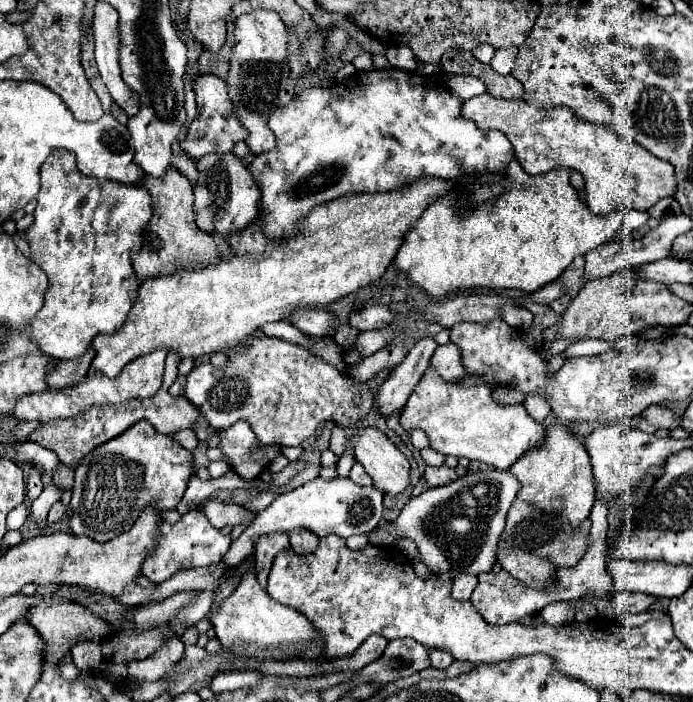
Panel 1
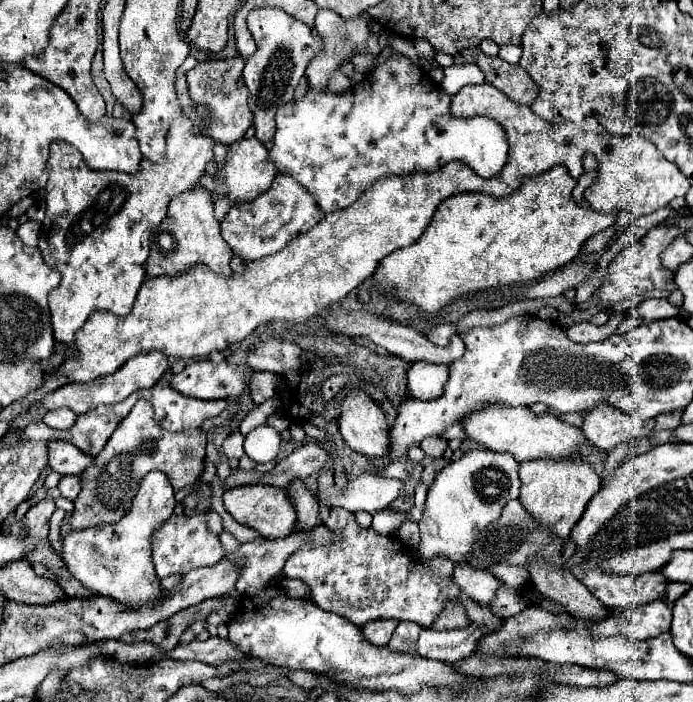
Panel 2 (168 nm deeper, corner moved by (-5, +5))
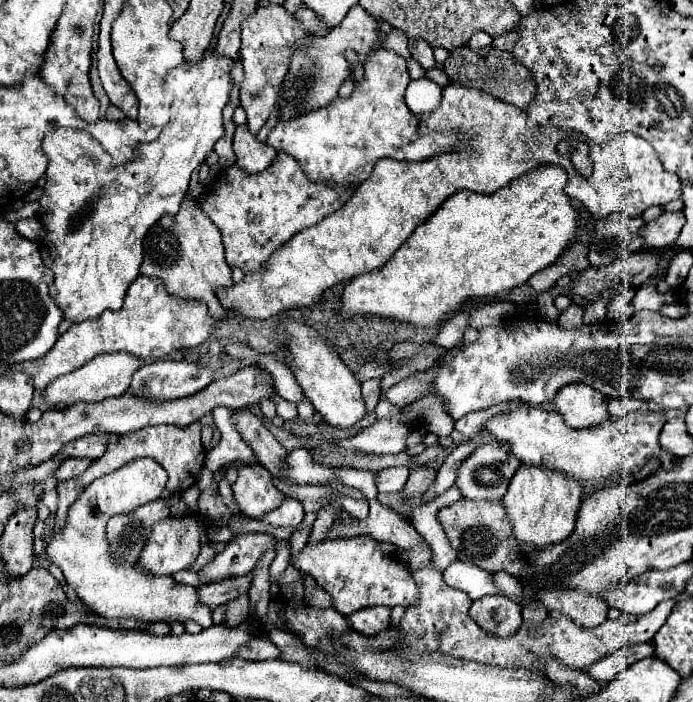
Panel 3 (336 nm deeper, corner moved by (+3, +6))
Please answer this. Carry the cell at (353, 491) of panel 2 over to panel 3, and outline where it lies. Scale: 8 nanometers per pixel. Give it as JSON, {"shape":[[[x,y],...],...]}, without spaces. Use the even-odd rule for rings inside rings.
{"shape":[[[400,466],[400,468],[388,468],[388,470],[380,470],[376,474],[376,488],[378,492],[390,494],[390,492],[398,492],[404,488],[408,478],[408,468]]]}

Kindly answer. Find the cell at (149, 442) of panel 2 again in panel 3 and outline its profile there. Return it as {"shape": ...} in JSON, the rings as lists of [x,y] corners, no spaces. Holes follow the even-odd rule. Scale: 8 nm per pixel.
{"shape":[[[190,424],[190,428],[178,428],[178,426],[150,426],[150,428],[142,428],[138,432],[130,432],[118,438],[118,442],[108,444],[104,456],[100,460],[94,460],[90,464],[90,468],[80,476],[80,478],[72,478],[68,482],[60,482],[58,484],[58,510],[56,510],[56,530],[62,530],[62,526],[66,524],[66,516],[68,516],[68,508],[74,504],[74,500],[78,500],[78,496],[84,492],[84,488],[88,488],[96,478],[102,478],[106,474],[112,474],[114,470],[130,464],[136,458],[152,458],[156,462],[160,462],[160,466],[168,472],[168,490],[170,492],[184,492],[188,490],[192,484],[196,484],[200,470],[204,466],[204,458],[206,458],[206,450],[200,442],[200,424]]]}

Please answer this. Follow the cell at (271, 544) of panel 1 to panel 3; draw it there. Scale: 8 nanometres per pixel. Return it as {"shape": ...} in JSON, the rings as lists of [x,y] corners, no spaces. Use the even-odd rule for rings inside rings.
{"shape":[[[260,464],[242,466],[238,480],[232,484],[232,492],[238,510],[252,520],[262,520],[284,502],[284,494],[274,488],[272,476]]]}

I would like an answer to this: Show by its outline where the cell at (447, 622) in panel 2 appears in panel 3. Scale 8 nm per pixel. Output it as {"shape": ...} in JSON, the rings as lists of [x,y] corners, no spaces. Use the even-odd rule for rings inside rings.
{"shape":[[[434,562],[414,570],[412,576],[420,588],[420,602],[416,604],[416,608],[408,608],[402,622],[396,626],[400,632],[406,632],[406,640],[402,640],[402,644],[396,644],[396,650],[400,650],[406,656],[422,654],[422,652],[440,652],[460,660],[474,660],[474,662],[502,666],[502,668],[522,666],[542,676],[544,676],[544,670],[540,668],[540,660],[544,656],[556,656],[570,668],[584,668],[592,664],[592,660],[604,658],[624,646],[650,642],[654,634],[660,630],[660,626],[666,622],[674,606],[674,600],[664,600],[662,604],[658,604],[658,608],[654,608],[654,612],[648,612],[646,616],[622,614],[618,620],[606,620],[596,628],[582,628],[560,612],[548,612],[546,620],[540,626],[522,622],[518,632],[514,632],[508,638],[500,638],[484,632],[468,616],[468,608],[472,600],[464,592],[454,590],[446,584],[442,578],[442,570],[438,570]]]}

